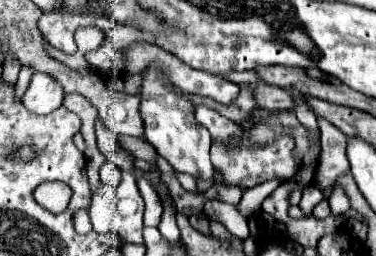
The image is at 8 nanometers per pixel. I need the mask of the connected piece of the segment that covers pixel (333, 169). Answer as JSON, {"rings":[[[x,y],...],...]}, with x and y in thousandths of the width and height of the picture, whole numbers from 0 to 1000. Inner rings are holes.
{"rings":[[[846,465],[846,488],[856,520],[851,535],[856,598],[851,598],[851,629],[846,629],[840,684],[835,684],[835,723],[851,738],[867,738],[867,730],[888,730],[899,691],[931,668],[931,645],[910,590],[910,535],[920,527],[862,465]]]}

